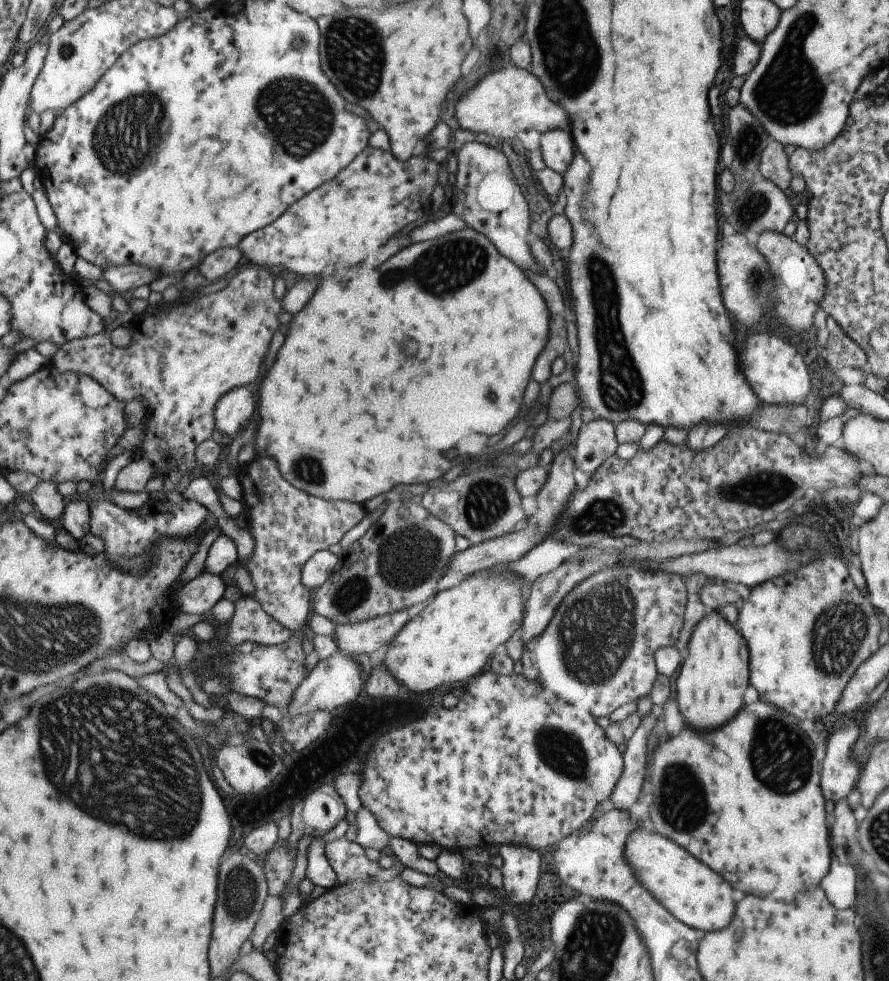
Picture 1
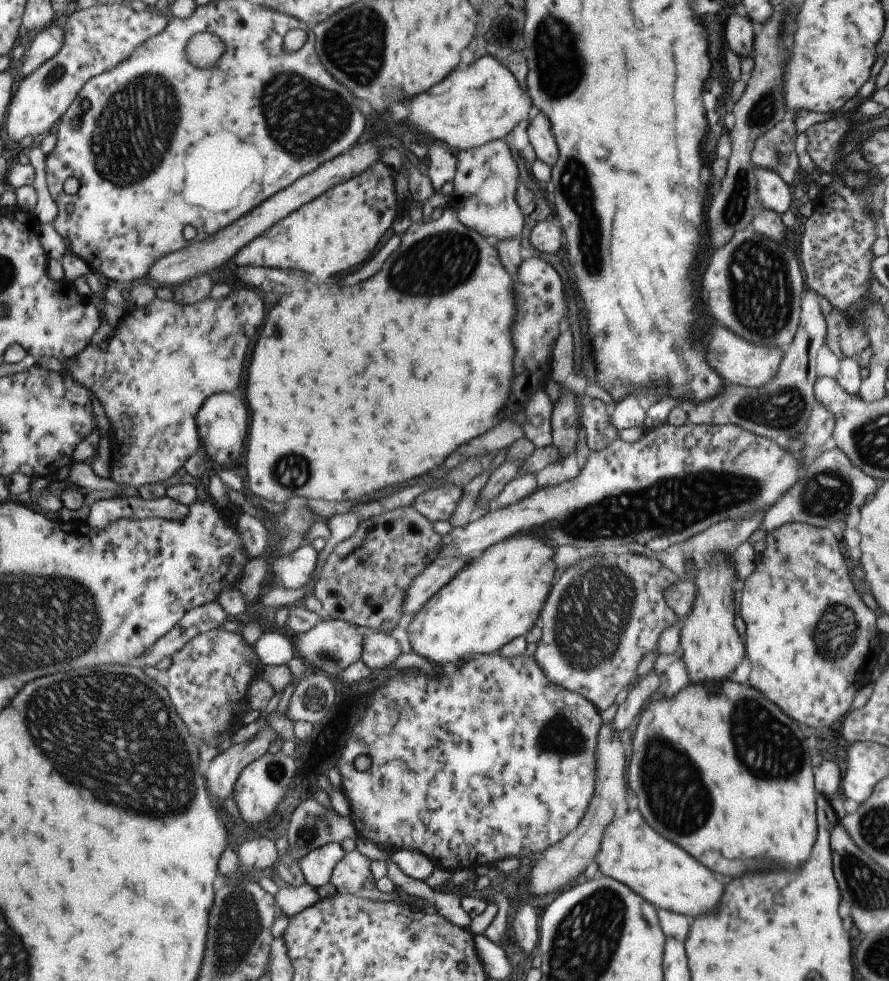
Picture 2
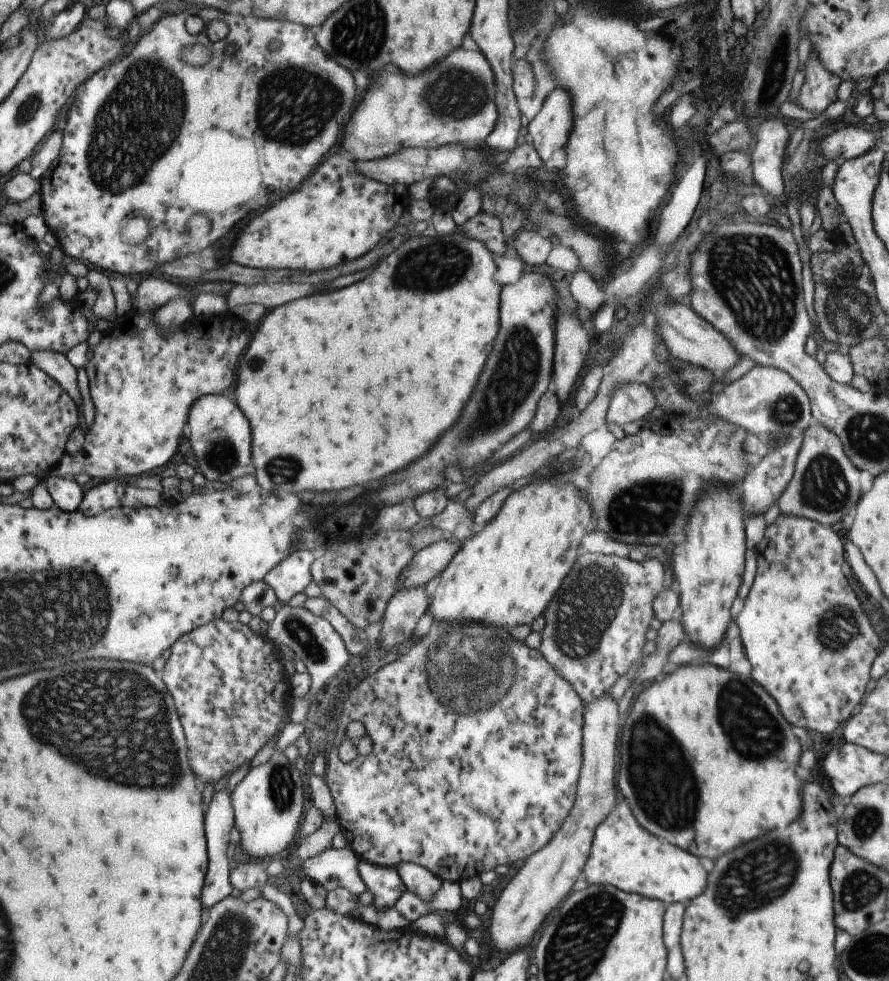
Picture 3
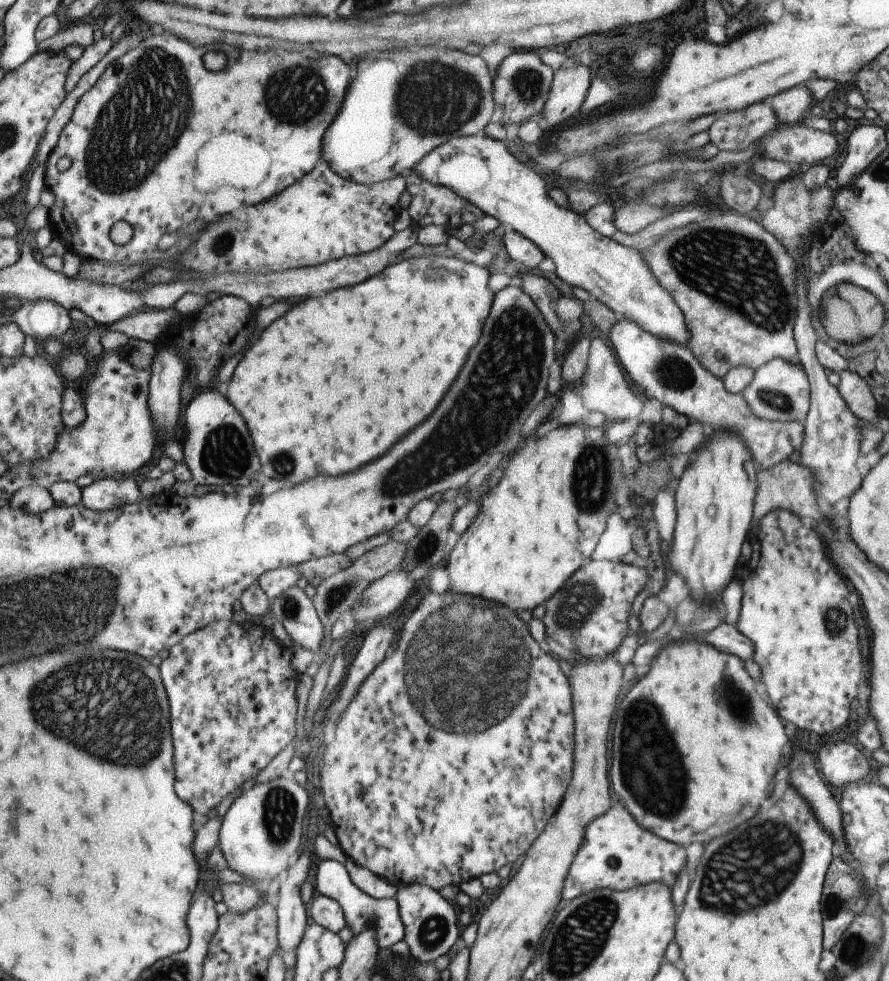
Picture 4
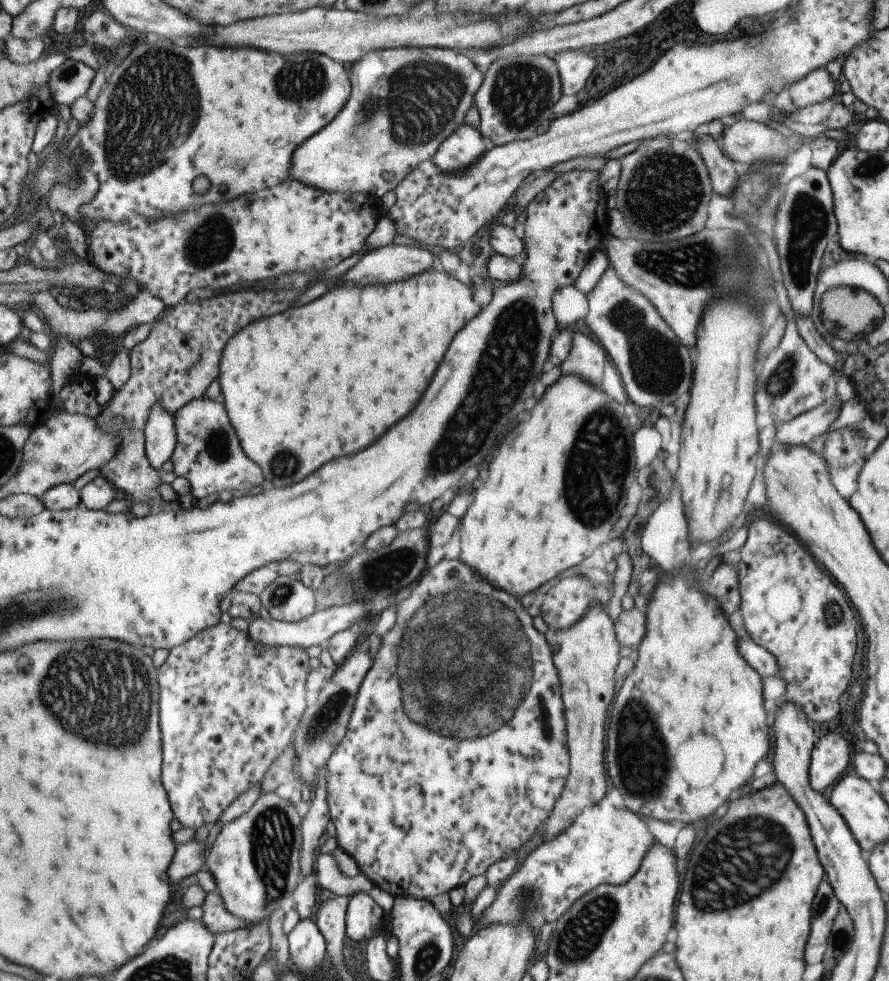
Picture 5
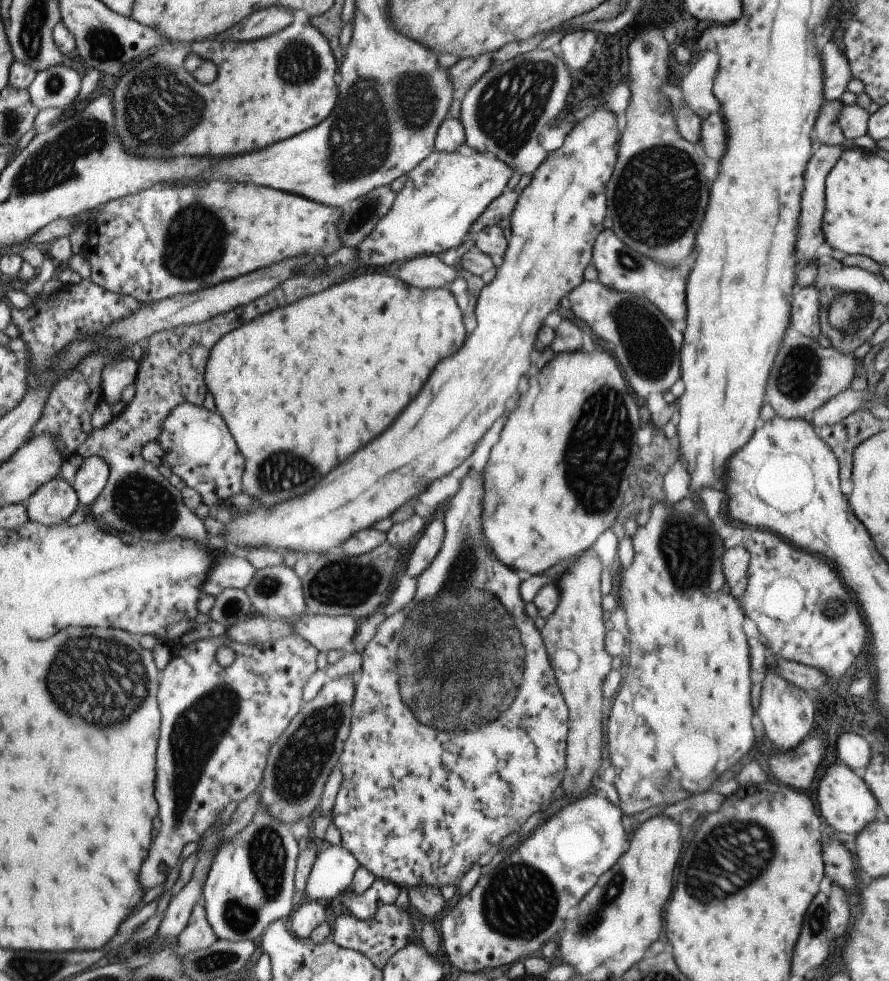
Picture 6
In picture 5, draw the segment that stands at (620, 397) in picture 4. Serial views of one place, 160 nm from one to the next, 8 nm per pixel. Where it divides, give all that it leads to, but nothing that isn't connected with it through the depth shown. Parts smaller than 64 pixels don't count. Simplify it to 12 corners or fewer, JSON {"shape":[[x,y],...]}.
{"shape":[[571,332],[561,374],[599,385],[603,362],[599,343]]}

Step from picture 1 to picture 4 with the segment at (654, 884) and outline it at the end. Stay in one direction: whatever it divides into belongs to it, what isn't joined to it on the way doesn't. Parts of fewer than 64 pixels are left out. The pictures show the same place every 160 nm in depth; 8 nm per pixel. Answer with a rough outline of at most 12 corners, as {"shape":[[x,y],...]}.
{"shape":[[615,802],[585,826],[563,879],[593,889],[669,887],[683,848]]}

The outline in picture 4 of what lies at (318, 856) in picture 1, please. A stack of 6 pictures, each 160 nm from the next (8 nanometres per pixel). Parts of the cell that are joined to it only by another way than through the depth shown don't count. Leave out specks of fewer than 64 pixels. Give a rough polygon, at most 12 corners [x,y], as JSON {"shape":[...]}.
{"shape":[[321,859],[310,879],[339,904],[352,938],[374,931],[377,950],[402,940],[394,897],[371,898],[342,864]]}

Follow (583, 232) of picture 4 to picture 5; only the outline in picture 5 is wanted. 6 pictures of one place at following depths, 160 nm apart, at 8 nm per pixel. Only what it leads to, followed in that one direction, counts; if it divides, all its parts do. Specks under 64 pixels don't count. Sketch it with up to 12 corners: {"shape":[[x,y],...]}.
{"shape":[[459,125],[430,160],[458,173],[483,154],[477,129]]}

